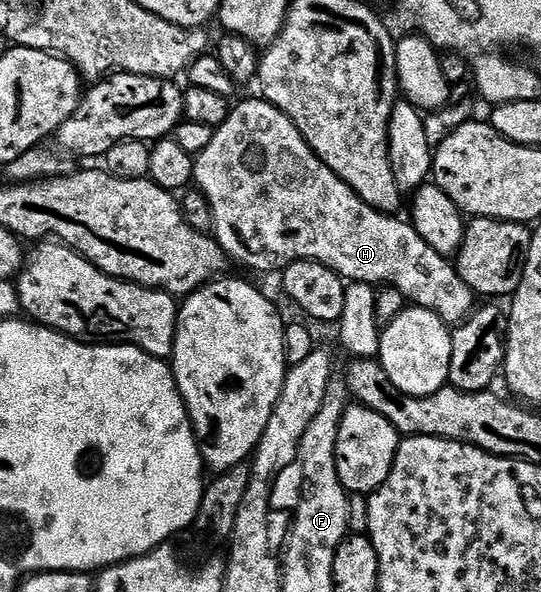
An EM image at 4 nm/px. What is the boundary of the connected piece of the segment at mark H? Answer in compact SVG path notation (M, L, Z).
M264 99L241 101L238 105L236 102L230 108L229 118L214 128L211 143L207 143L205 150L196 154L193 163L193 181L196 188L205 194L205 200L209 202L209 210L213 213L212 236L217 238L226 255L232 260L234 257L235 260L242 261L249 269L269 273L272 269L284 270L285 266L290 265L292 261L318 261L319 264L326 265L331 271L338 273L346 282L374 287L386 285L403 291L406 302L412 303L418 309L429 309L432 313L437 313L442 321L450 327L460 325L475 308L474 291L471 287L467 287L467 283L463 283L463 279L457 274L454 262L450 258L439 255L439 251L431 248L415 232L408 220L396 221L398 219L396 216L381 213L378 209L373 209L367 203L363 203L363 199L359 199L359 195L355 195L355 191L351 191L351 187L347 187L347 183L343 183L343 179L339 179L339 175L335 175L335 171L331 171L331 167L323 164L315 155L315 151L311 151L311 147L303 139L303 135L297 130L293 120L287 115L283 115L283 111L275 108L270 101Z

